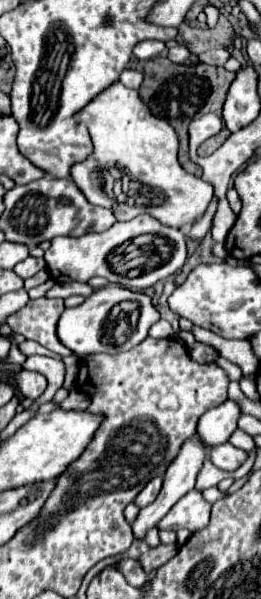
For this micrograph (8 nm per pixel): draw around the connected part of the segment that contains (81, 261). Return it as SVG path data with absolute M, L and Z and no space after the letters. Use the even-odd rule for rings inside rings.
M140 215L140 217L134 217L132 221L114 223L108 231L102 231L102 233L96 233L96 235L94 233L84 233L84 237L56 237L56 239L52 239L50 249L44 253L44 259L46 259L46 267L48 267L48 271L50 271L54 281L80 281L80 283L86 283L90 277L100 275L100 277L106 277L110 283L118 283L118 285L128 287L128 289L144 289L144 287L154 285L160 279L170 277L172 273L176 273L184 265L186 255L188 255L188 251L186 251L186 235L180 229L166 227L160 221L156 221L154 217L150 217L150 215ZM142 233L154 233L154 235L162 235L162 237L170 239L172 247L174 247L172 259L166 265L158 265L152 273L142 273L142 275L132 277L132 279L126 277L126 275L114 273L110 269L110 263L108 263L110 251L114 251L122 243L132 241L136 235L142 235Z

